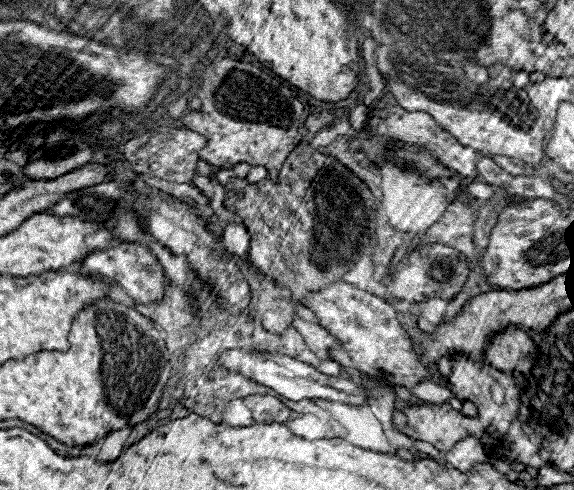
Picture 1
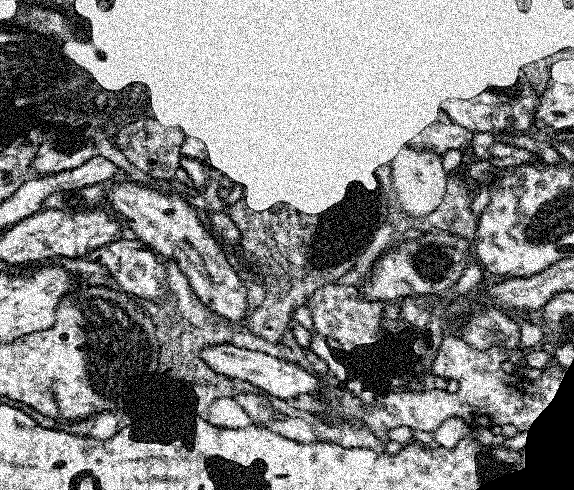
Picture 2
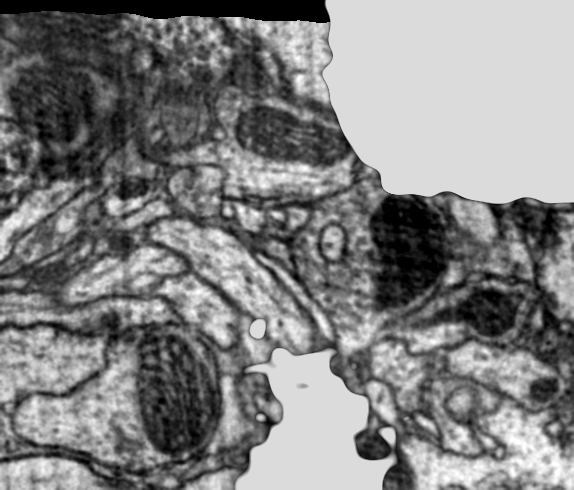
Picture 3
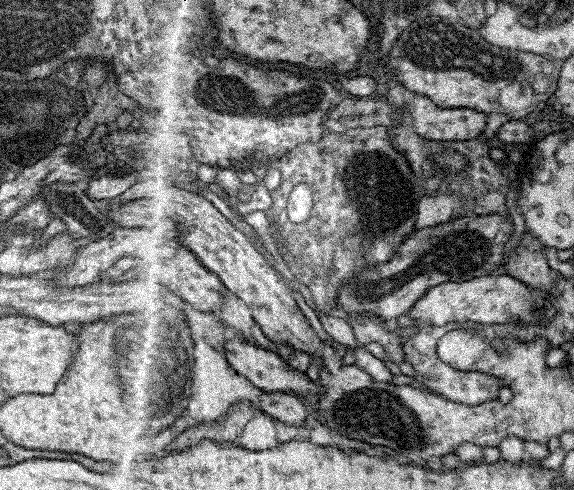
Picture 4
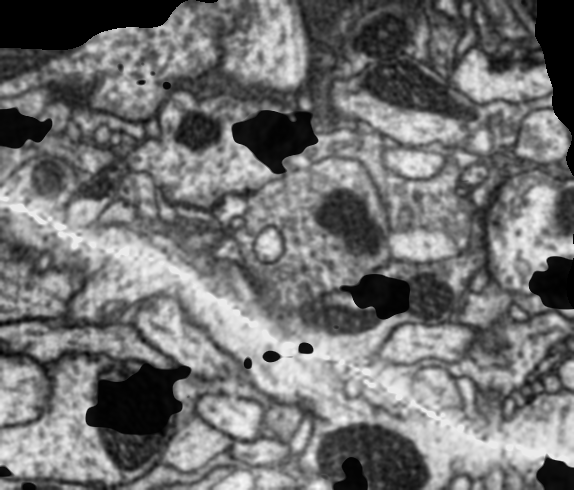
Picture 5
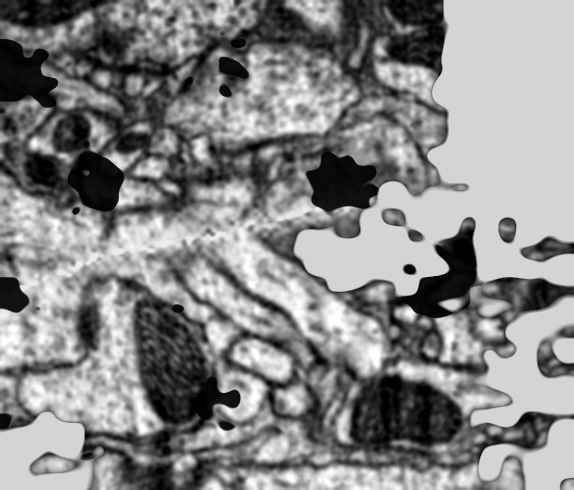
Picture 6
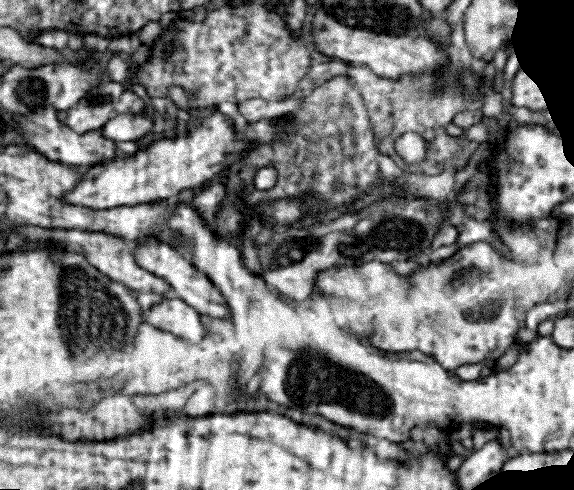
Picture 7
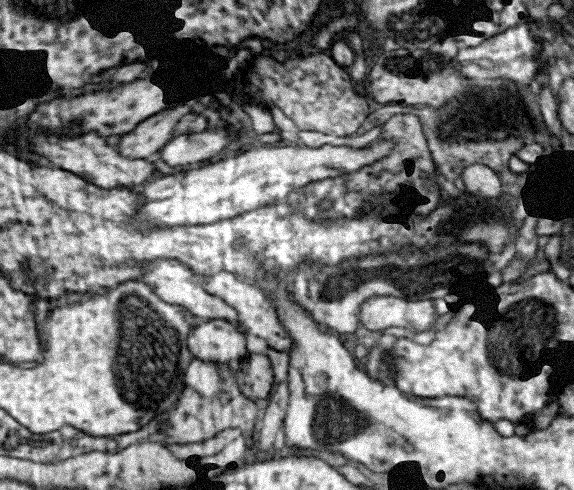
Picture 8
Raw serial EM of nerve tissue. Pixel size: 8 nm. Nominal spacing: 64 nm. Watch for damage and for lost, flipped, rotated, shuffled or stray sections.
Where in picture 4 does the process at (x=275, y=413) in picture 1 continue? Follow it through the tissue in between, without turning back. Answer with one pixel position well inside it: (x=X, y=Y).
(x=290, y=410)

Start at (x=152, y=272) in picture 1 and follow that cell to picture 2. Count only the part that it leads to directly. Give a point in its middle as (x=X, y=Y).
(x=132, y=264)

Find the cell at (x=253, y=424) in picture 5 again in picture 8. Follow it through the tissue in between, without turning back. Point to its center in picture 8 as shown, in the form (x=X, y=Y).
(x=215, y=341)

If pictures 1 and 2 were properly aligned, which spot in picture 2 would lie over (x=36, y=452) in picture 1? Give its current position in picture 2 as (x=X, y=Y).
(x=18, y=425)

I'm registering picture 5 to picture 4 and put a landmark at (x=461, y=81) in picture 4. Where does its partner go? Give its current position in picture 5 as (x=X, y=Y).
(x=428, y=121)

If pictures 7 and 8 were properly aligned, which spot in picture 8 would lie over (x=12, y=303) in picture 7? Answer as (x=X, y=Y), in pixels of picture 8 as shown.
(x=72, y=345)

